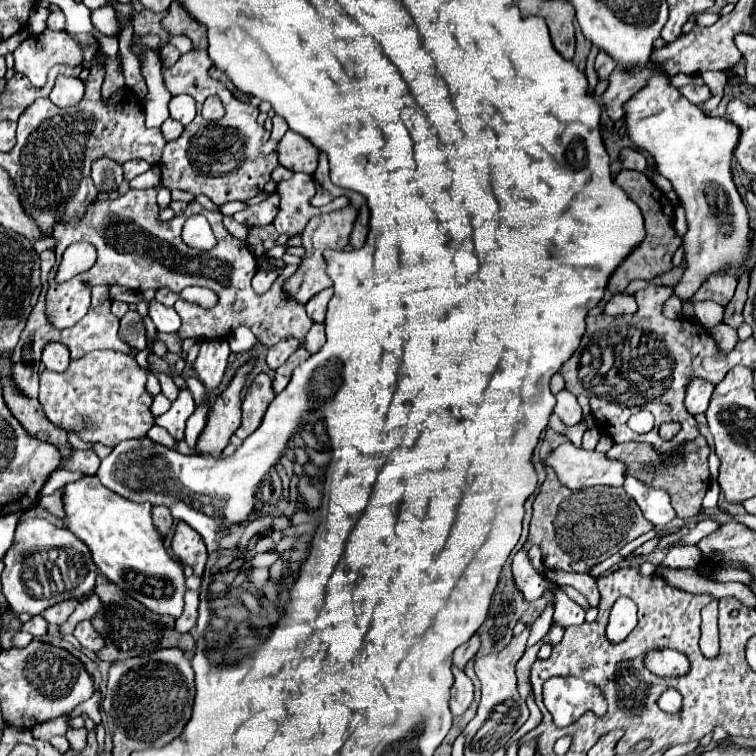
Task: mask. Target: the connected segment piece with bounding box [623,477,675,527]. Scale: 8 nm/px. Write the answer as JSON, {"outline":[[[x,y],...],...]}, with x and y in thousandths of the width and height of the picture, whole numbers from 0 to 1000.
{"outline":[[[840,631],[827,634],[827,649],[840,660],[845,673],[851,676],[853,687],[858,687],[866,697],[880,697],[893,687],[893,676],[885,665],[885,655],[877,647],[858,644]]]}

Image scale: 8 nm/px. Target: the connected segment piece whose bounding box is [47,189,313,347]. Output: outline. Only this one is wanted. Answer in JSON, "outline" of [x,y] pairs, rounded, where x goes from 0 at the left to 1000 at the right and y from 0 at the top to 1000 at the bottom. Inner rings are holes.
{"outline":[[[171,250],[165,258],[160,258],[160,261],[155,261],[155,263],[149,263],[149,266],[144,266],[144,263],[139,263],[139,266],[123,266],[118,274],[115,274],[115,282],[112,282],[112,287],[110,287],[110,295],[104,295],[104,298],[73,298],[73,303],[70,303],[70,316],[73,316],[73,339],[74,339],[74,351],[70,353],[70,358],[67,358],[67,364],[65,364],[65,385],[62,385],[62,411],[65,411],[65,422],[67,422],[67,427],[75,433],[75,435],[86,435],[86,433],[94,433],[94,430],[99,430],[112,414],[115,414],[115,409],[118,409],[118,401],[120,401],[120,380],[126,380],[126,377],[165,377],[165,380],[171,380],[171,382],[179,382],[179,385],[192,385],[192,382],[200,382],[200,380],[205,380],[205,382],[213,382],[213,380],[224,380],[226,385],[231,385],[231,388],[239,388],[245,380],[253,380],[253,377],[263,377],[263,380],[276,380],[279,385],[284,385],[284,390],[287,390],[287,403],[282,406],[282,409],[269,409],[269,406],[263,406],[261,401],[250,401],[250,398],[245,398],[245,396],[237,396],[234,401],[231,401],[231,411],[237,414],[237,419],[239,419],[239,425],[242,425],[242,430],[239,430],[239,438],[237,438],[237,446],[239,448],[247,448],[247,446],[258,446],[258,448],[282,448],[282,446],[300,446],[303,440],[308,440],[316,430],[321,430],[321,433],[329,433],[335,440],[337,440],[337,446],[343,446],[343,451],[351,456],[351,459],[358,459],[358,456],[364,456],[364,454],[369,454],[372,448],[382,448],[382,446],[393,446],[393,448],[398,448],[398,454],[401,454],[401,448],[403,448],[403,443],[406,443],[406,438],[411,435],[411,430],[414,430],[414,425],[406,419],[406,414],[403,414],[403,406],[401,403],[396,403],[393,398],[388,398],[388,396],[382,396],[380,390],[377,390],[377,385],[374,385],[374,377],[388,361],[390,361],[390,351],[380,351],[373,358],[373,361],[366,366],[366,369],[360,376],[358,382],[351,388],[351,390],[340,390],[335,382],[332,382],[332,370],[337,364],[340,356],[340,343],[337,337],[332,337],[332,332],[329,332],[329,327],[327,327],[327,321],[319,321],[316,316],[311,316],[311,313],[306,313],[303,308],[300,308],[300,303],[295,300],[295,295],[292,295],[292,290],[295,290],[295,284],[290,282],[290,279],[276,279],[276,276],[271,276],[269,271],[263,271],[263,269],[258,269],[258,266],[253,266],[250,269],[250,274],[247,274],[247,284],[237,284],[237,287],[231,287],[231,290],[226,290],[226,292],[221,292],[221,295],[210,295],[208,292],[208,282],[210,282],[210,276],[208,276],[208,269],[205,269],[205,258],[208,258],[208,253],[205,250]],[[253,282],[269,282],[271,287],[276,287],[276,295],[279,295],[279,303],[282,303],[282,308],[284,308],[284,313],[290,316],[290,324],[284,327],[284,329],[279,329],[279,332],[261,332],[261,329],[253,329],[253,327],[247,327],[242,319],[239,319],[239,303],[242,303],[242,295],[245,295],[245,290],[253,284]],[[144,303],[152,303],[152,311],[149,311],[149,316],[142,316],[142,306]],[[99,319],[115,319],[115,321],[120,321],[120,324],[126,324],[126,329],[128,329],[128,348],[123,351],[123,356],[118,356],[118,358],[112,358],[112,361],[107,361],[107,364],[102,364],[102,366],[97,366],[97,369],[91,369],[91,372],[86,372],[86,374],[75,374],[73,372],[73,362],[75,358],[75,348],[81,345],[83,332],[94,324],[94,321],[99,321]]]}

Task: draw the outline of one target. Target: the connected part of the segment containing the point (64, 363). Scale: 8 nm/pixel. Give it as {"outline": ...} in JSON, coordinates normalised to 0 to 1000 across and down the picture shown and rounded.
{"outline":[[[65,454],[57,459],[57,480],[67,491],[86,491],[91,485],[91,462],[83,454]]]}

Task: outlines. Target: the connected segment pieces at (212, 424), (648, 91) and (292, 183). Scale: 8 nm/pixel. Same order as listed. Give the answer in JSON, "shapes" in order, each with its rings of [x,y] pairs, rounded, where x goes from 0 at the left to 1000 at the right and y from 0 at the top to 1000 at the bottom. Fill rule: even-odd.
{"shapes":[[[[337,475],[327,478],[313,488],[303,509],[292,522],[284,525],[284,533],[276,538],[274,562],[261,583],[261,597],[271,602],[292,602],[292,597],[300,591],[303,578],[313,570],[319,562],[319,515],[324,512],[327,496],[335,491]]],[[[866,97],[856,112],[835,134],[829,134],[827,147],[827,165],[835,187],[864,205],[872,229],[888,239],[890,253],[898,258],[909,282],[911,306],[903,313],[909,353],[898,377],[890,380],[890,388],[901,398],[909,398],[940,361],[962,356],[964,351],[983,351],[993,332],[993,321],[988,316],[991,284],[967,231],[978,168],[972,168],[964,157],[938,155],[930,149],[930,144],[888,115],[885,102],[877,97]],[[946,269],[959,269],[962,292],[956,292],[956,279]]],[[[390,229],[382,239],[372,239],[366,245],[366,255],[372,258],[372,271],[361,298],[369,308],[396,311],[411,287],[438,282],[462,271],[459,261],[446,261],[430,274],[414,274],[411,261],[417,258],[417,242],[414,234],[403,229]]]]}

